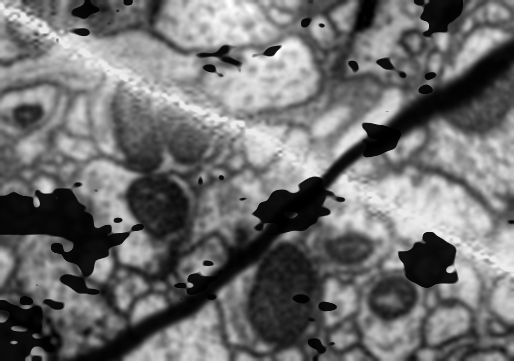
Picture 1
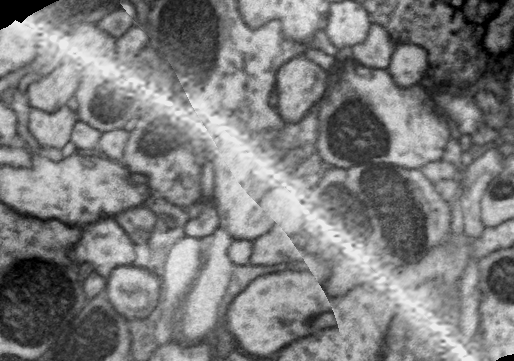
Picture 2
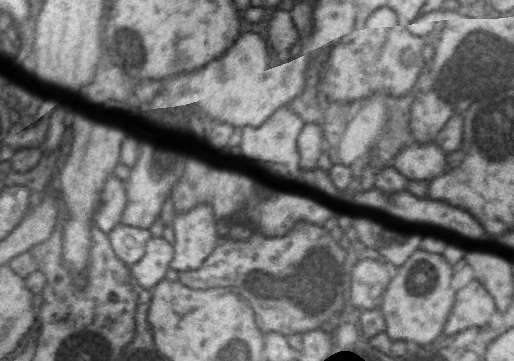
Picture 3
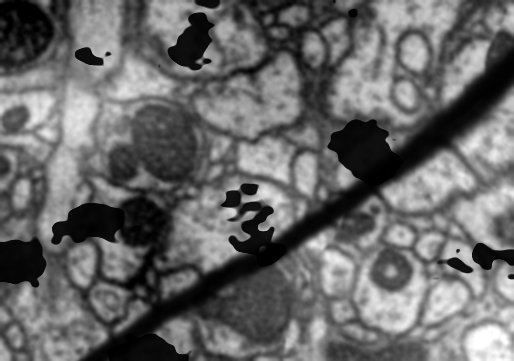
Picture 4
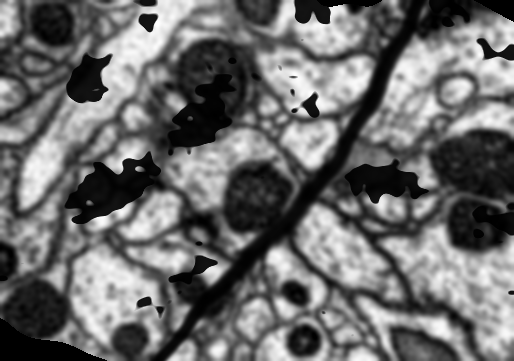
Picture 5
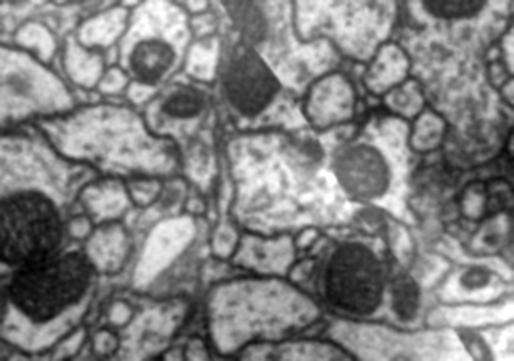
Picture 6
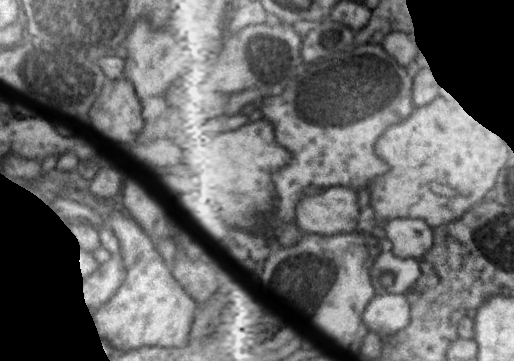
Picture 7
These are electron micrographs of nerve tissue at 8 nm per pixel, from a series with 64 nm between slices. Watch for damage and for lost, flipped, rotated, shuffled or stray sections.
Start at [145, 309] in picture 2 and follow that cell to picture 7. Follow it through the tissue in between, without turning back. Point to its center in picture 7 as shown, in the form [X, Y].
[118, 112]

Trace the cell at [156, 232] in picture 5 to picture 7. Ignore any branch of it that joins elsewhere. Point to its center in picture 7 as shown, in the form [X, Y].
[332, 210]

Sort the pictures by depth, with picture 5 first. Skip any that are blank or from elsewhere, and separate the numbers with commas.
5, 3, 4, 6, 1, 2, 7

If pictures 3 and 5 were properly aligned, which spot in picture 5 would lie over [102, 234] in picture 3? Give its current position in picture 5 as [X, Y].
[74, 165]

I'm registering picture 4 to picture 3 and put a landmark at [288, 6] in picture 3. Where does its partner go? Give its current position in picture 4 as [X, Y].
[316, 24]

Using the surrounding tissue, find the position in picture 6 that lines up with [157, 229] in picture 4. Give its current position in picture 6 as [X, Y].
[348, 163]

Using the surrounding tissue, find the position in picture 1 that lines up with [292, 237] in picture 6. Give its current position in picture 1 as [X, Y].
[249, 157]

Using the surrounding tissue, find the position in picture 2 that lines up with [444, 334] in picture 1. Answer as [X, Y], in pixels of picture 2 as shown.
[56, 79]

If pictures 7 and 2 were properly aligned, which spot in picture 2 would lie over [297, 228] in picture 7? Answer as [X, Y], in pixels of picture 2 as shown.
[300, 124]

